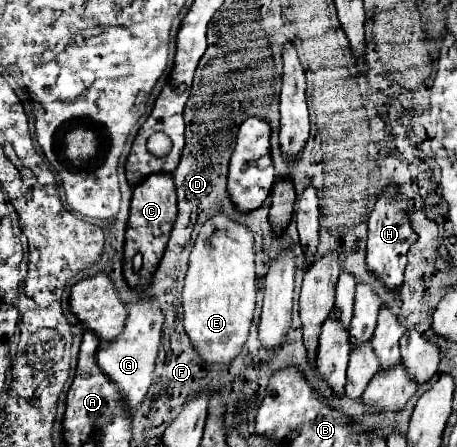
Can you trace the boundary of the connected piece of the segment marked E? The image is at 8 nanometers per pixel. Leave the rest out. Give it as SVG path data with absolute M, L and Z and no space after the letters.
M219 212L199 230L183 286L185 332L205 362L231 362L241 352L251 328L255 294L253 232Z

